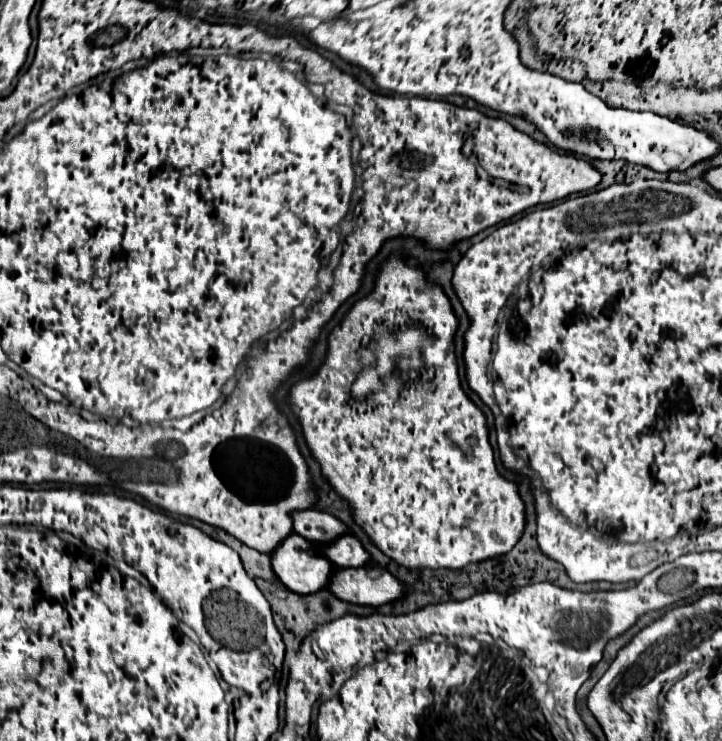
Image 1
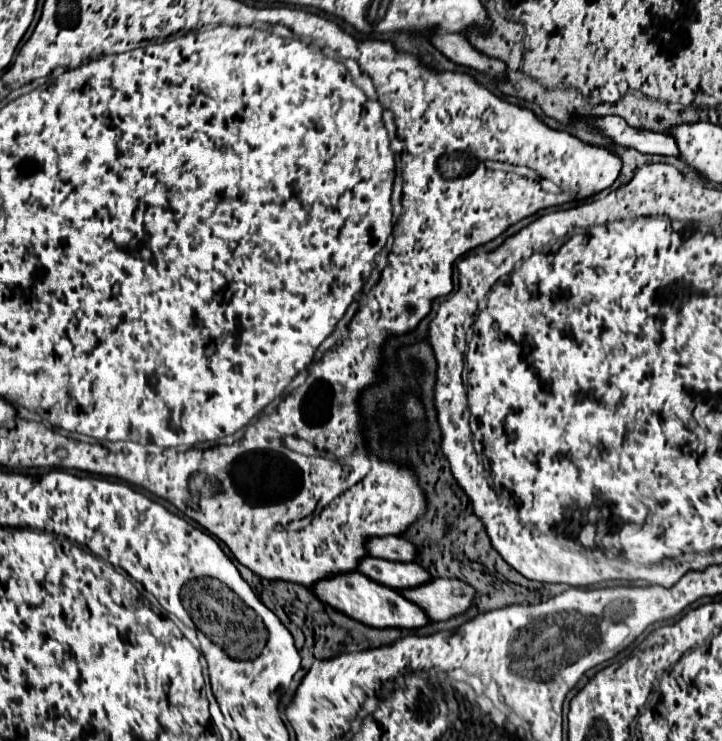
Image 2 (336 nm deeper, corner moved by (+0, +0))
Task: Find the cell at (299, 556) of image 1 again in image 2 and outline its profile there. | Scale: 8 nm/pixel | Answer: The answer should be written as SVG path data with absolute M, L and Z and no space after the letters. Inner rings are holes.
M352 572L348 576L334 576L334 580L322 580L322 584L316 584L312 590L326 604L334 606L336 610L348 614L350 618L354 618L366 626L414 630L414 628L422 628L430 622L426 612L420 606L416 606L414 602L410 602L408 598L404 598L398 590L388 588L384 584L378 584L360 572ZM388 600L396 602L396 608L392 608Z

